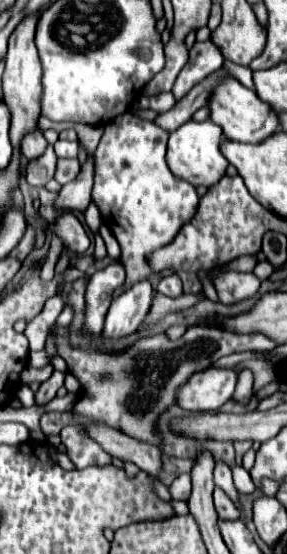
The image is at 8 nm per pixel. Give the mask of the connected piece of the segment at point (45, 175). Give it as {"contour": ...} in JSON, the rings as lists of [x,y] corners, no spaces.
{"contour":[[[49,146],[41,158],[29,162],[29,166],[25,168],[25,180],[31,186],[45,186],[53,178],[55,168],[57,168],[57,156],[53,152],[53,146]]]}

